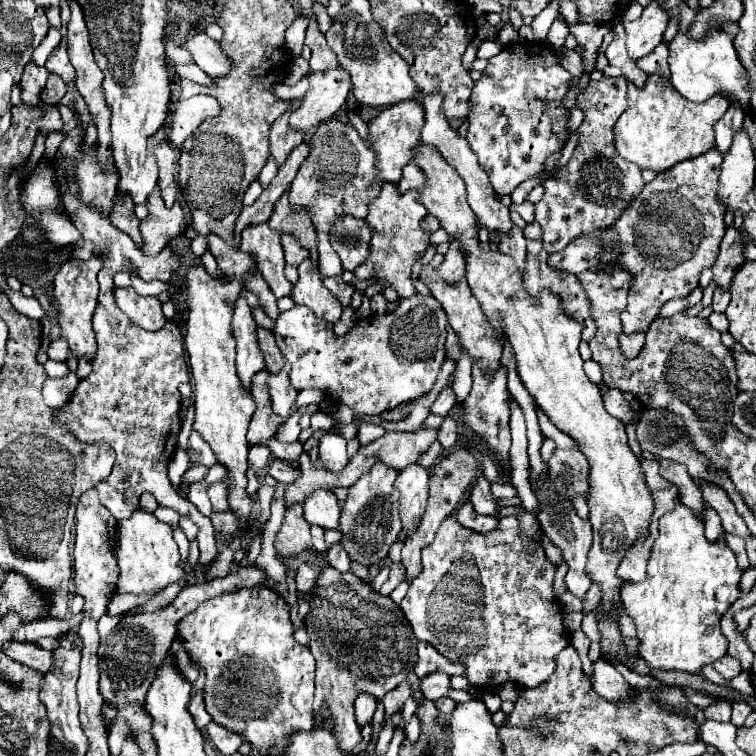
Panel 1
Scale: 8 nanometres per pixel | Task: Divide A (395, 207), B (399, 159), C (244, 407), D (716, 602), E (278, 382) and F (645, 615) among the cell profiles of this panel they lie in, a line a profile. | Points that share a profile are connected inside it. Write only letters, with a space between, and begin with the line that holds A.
A
B
C
D F
E

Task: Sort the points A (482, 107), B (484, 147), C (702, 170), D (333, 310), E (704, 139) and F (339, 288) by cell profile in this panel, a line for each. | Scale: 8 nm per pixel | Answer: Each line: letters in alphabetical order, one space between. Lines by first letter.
A B
C
D
E
F

